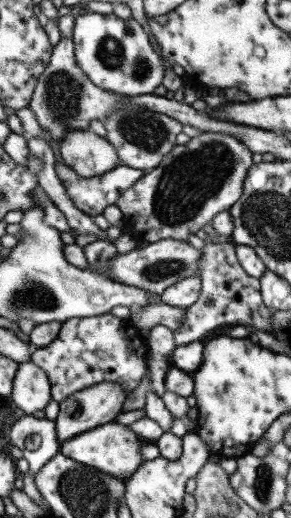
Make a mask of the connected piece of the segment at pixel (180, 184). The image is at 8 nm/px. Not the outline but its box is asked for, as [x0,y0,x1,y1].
[115,133,252,243]

